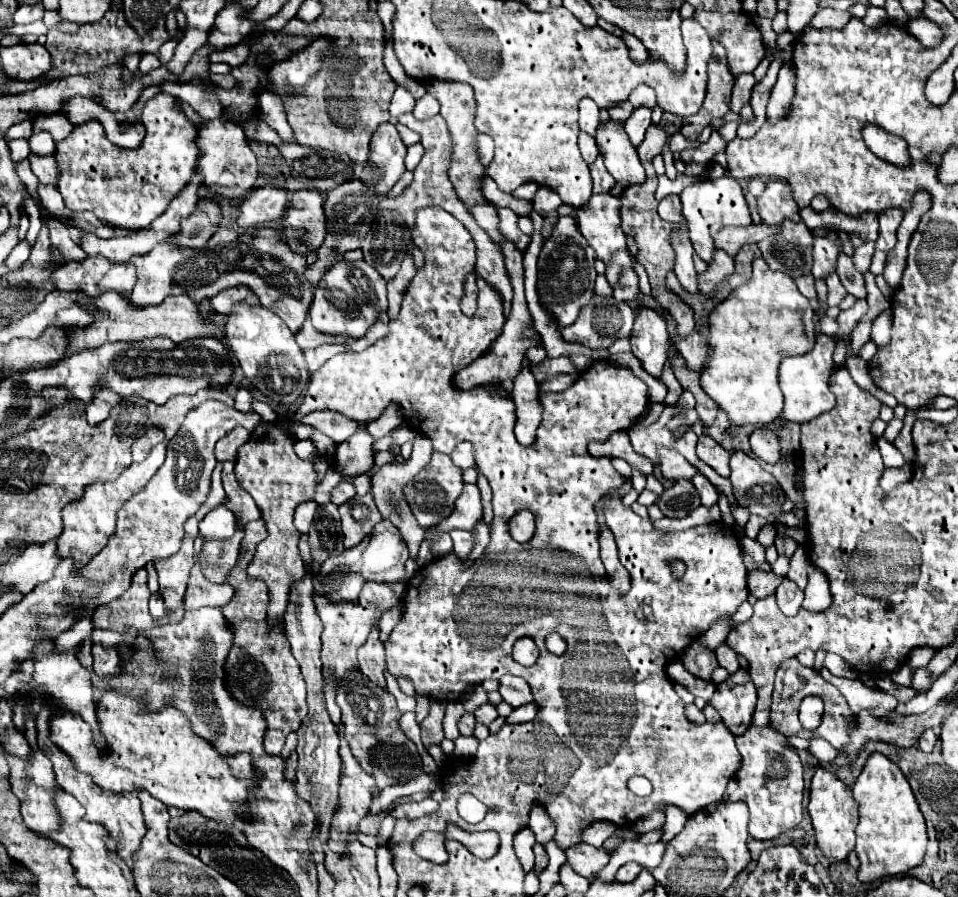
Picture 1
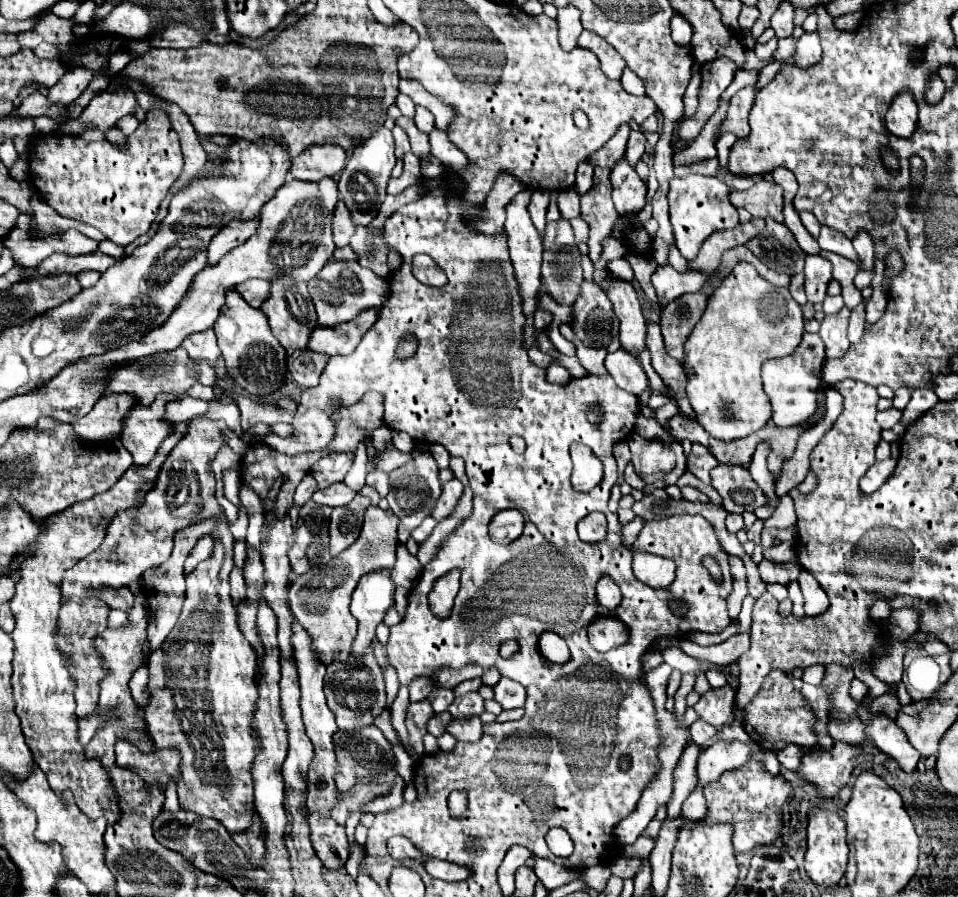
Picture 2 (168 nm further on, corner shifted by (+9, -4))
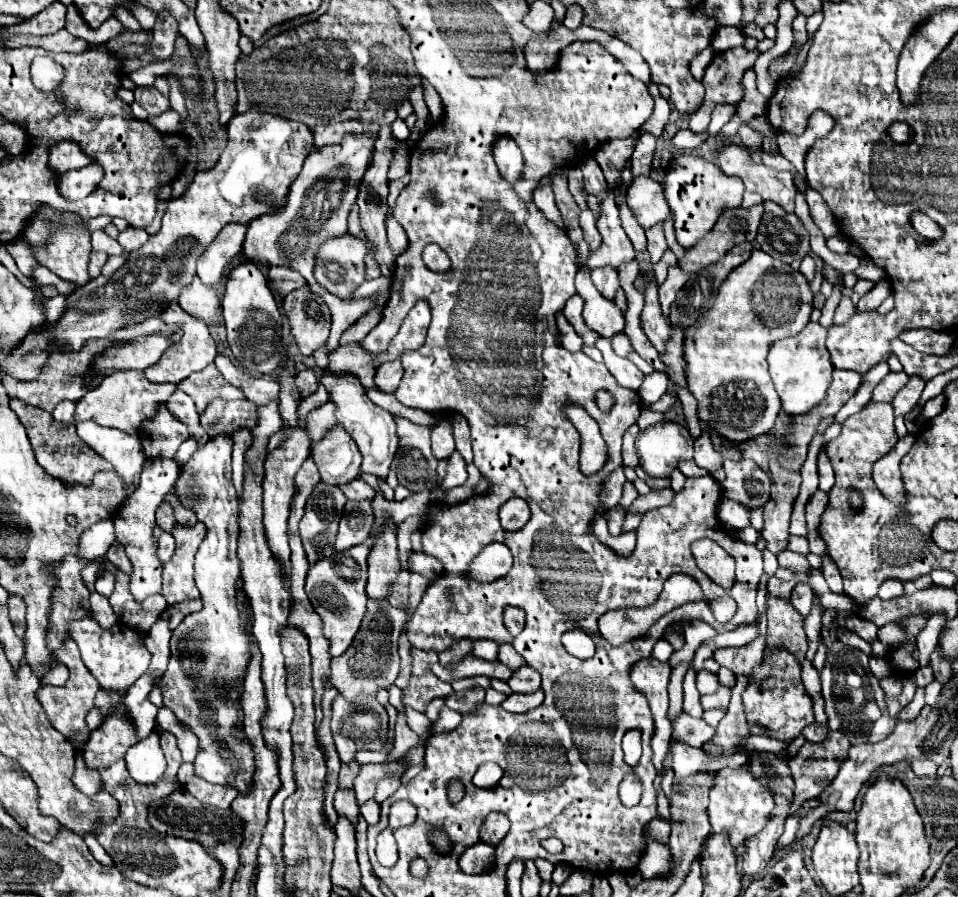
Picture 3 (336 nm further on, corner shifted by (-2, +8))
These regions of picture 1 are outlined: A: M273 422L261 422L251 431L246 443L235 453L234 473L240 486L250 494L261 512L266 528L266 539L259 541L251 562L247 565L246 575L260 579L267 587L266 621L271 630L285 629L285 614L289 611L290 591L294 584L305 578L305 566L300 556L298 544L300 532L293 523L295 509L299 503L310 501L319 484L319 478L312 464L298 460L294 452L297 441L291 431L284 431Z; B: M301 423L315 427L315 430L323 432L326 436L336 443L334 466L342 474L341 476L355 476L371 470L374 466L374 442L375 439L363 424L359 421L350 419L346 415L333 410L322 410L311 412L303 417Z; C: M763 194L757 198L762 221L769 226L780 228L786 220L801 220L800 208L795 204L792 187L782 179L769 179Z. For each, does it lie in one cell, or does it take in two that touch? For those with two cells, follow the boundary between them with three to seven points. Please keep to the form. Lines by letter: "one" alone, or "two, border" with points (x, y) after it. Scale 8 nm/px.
A: one
B: two, border (363, 426), (360, 426), (347, 439), (336, 444)
C: one

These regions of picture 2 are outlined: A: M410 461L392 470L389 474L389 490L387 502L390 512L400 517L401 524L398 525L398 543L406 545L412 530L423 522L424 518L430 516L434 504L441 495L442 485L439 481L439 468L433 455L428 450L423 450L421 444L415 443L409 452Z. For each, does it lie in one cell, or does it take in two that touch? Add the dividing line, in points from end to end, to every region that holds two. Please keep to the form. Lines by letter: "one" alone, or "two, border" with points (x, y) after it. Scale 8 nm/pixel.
A: one

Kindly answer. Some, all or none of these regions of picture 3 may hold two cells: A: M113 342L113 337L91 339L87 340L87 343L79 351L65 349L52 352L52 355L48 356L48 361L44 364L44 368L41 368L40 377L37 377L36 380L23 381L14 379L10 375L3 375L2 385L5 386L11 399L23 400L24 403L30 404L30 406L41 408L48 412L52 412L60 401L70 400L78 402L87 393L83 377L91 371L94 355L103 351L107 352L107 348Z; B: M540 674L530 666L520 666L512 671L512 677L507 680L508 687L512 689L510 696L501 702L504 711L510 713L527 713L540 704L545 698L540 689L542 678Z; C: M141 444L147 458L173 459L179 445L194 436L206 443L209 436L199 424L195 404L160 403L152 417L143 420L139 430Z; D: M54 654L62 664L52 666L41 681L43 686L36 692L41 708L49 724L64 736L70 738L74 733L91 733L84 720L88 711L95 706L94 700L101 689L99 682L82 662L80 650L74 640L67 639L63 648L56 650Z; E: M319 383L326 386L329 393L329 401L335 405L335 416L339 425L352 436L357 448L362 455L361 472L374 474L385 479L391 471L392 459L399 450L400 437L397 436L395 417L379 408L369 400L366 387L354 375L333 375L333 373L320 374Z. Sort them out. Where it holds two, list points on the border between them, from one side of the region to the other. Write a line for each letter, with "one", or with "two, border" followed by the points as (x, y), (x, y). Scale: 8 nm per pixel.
A: one
B: two, border (540, 690), (537, 689), (530, 693), (513, 693)
C: two, border (167, 403), (168, 410), (187, 426), (190, 435)
D: two, border (61, 664), (67, 671), (66, 680), (59, 685), (43, 685)
E: one

